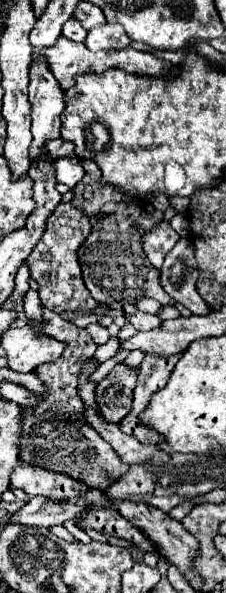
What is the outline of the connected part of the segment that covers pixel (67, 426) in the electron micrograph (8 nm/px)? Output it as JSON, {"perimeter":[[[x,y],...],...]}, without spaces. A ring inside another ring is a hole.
{"perimeter":[[[43,307],[42,317],[46,323],[43,332],[45,335],[63,341],[65,353],[61,359],[53,363],[43,363],[37,367],[39,379],[47,387],[47,395],[39,395],[39,407],[23,409],[23,437],[21,437],[21,451],[19,459],[25,463],[37,463],[37,467],[57,471],[57,473],[69,473],[69,477],[85,483],[87,487],[105,489],[111,483],[101,475],[101,469],[105,469],[109,475],[125,475],[127,463],[117,457],[113,447],[107,445],[107,441],[101,439],[83,419],[83,401],[79,399],[79,393],[75,387],[79,385],[79,367],[83,367],[83,359],[93,357],[97,345],[89,337],[85,329],[79,329],[65,321],[59,314]]]}

